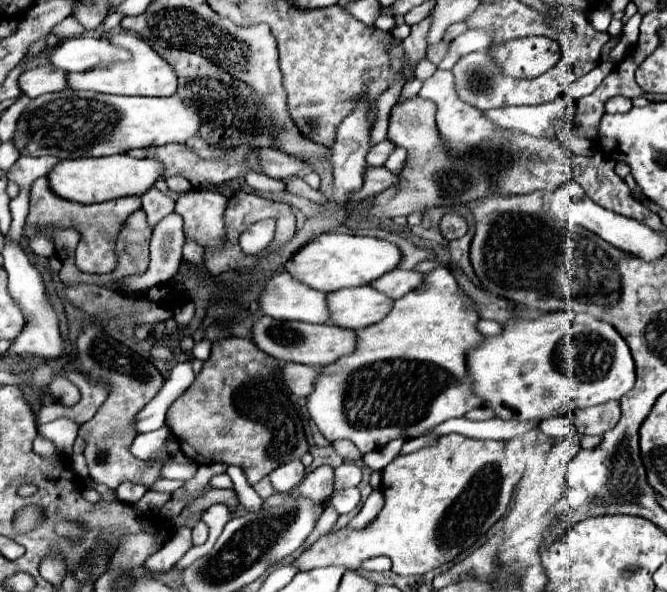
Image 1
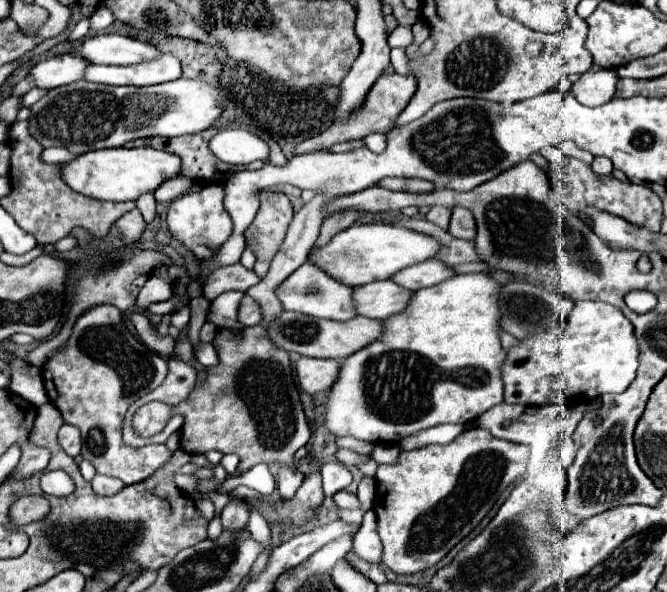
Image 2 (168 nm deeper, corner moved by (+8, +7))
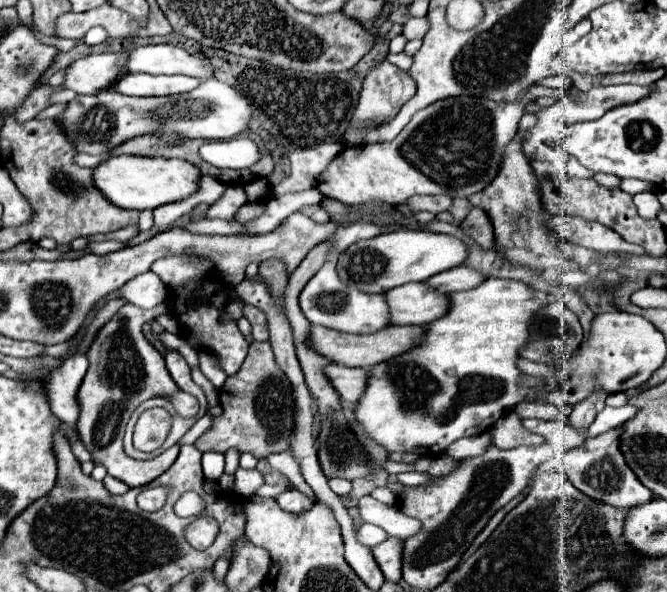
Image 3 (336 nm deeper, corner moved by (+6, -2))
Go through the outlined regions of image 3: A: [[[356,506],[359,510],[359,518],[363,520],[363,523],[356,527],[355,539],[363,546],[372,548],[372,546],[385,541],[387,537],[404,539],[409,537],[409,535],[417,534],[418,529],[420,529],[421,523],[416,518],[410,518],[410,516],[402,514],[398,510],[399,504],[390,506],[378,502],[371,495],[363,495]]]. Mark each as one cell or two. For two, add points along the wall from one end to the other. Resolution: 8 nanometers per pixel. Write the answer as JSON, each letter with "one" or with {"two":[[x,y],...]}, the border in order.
{"A":{"two":[[363,523],[373,523],[380,527],[388,536]]}}

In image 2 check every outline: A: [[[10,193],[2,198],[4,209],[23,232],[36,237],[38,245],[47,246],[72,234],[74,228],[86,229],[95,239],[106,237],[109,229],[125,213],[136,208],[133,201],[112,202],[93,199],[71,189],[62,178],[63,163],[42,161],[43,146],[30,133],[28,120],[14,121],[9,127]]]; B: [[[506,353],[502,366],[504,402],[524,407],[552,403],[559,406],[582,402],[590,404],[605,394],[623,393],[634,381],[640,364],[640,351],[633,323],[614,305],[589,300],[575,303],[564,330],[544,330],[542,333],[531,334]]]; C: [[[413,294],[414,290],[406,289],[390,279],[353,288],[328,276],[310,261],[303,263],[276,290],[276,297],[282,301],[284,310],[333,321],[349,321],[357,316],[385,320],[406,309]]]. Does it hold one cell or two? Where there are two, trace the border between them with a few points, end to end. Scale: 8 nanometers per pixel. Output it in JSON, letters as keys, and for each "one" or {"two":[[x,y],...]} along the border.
{"A":"one","B":"one","C":{"two":[[354,288],[352,297],[355,311],[358,315]]}}

